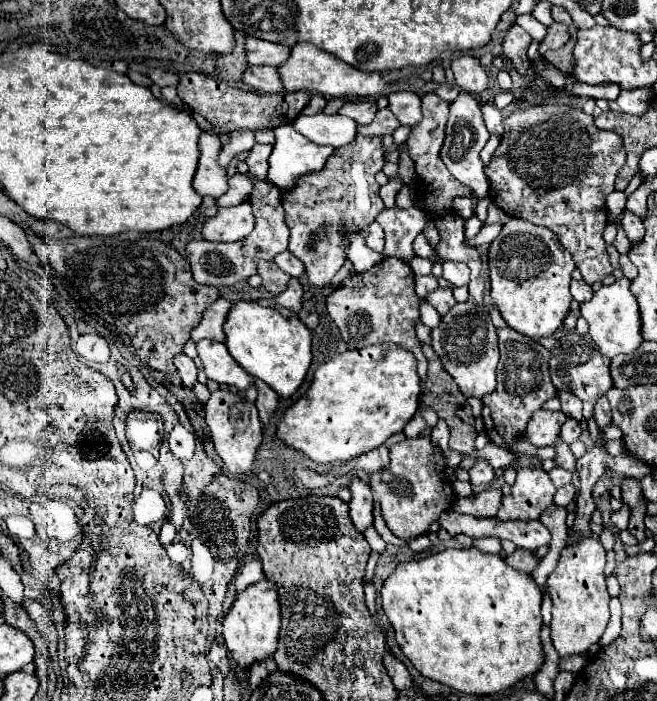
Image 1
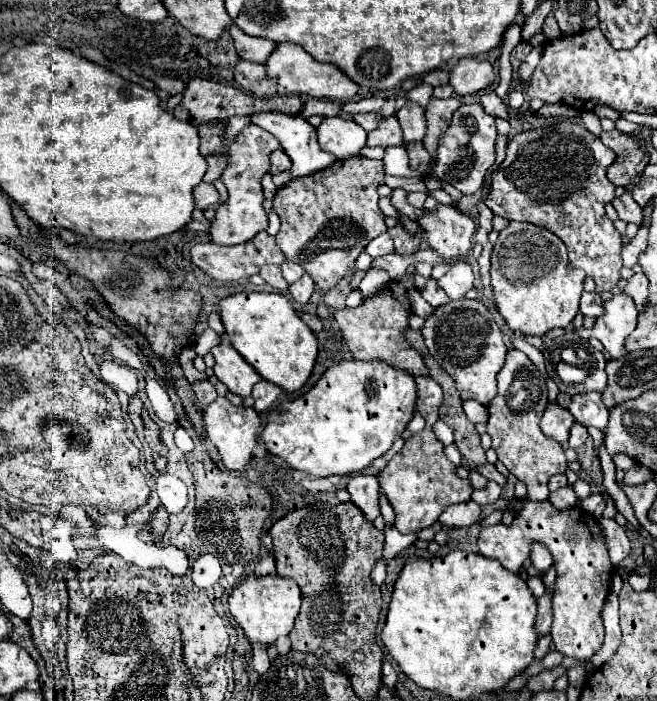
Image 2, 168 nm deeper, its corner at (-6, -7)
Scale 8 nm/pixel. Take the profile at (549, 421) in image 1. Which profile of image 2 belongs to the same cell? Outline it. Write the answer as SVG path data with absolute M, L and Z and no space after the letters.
M549 403L543 417L541 417L541 431L545 437L555 439L559 445L565 445L569 439L569 431L573 427L575 419L571 417L571 413L567 409L563 409L561 405L553 405Z

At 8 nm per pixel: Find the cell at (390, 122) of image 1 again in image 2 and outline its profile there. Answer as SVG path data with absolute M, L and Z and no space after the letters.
M383 117L379 127L375 131L369 133L367 137L367 145L369 147L391 147L391 145L401 145L403 143L403 135L401 135L401 127L397 123L397 117Z

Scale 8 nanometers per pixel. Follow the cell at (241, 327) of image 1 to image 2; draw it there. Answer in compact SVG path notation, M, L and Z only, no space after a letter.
M237 293L231 297L225 297L219 303L221 321L225 325L225 333L229 335L231 345L243 355L243 359L269 383L275 383L287 393L299 391L305 381L309 379L315 359L317 359L317 337L311 333L311 329L301 321L297 311L293 309L291 301L285 299L279 293Z

